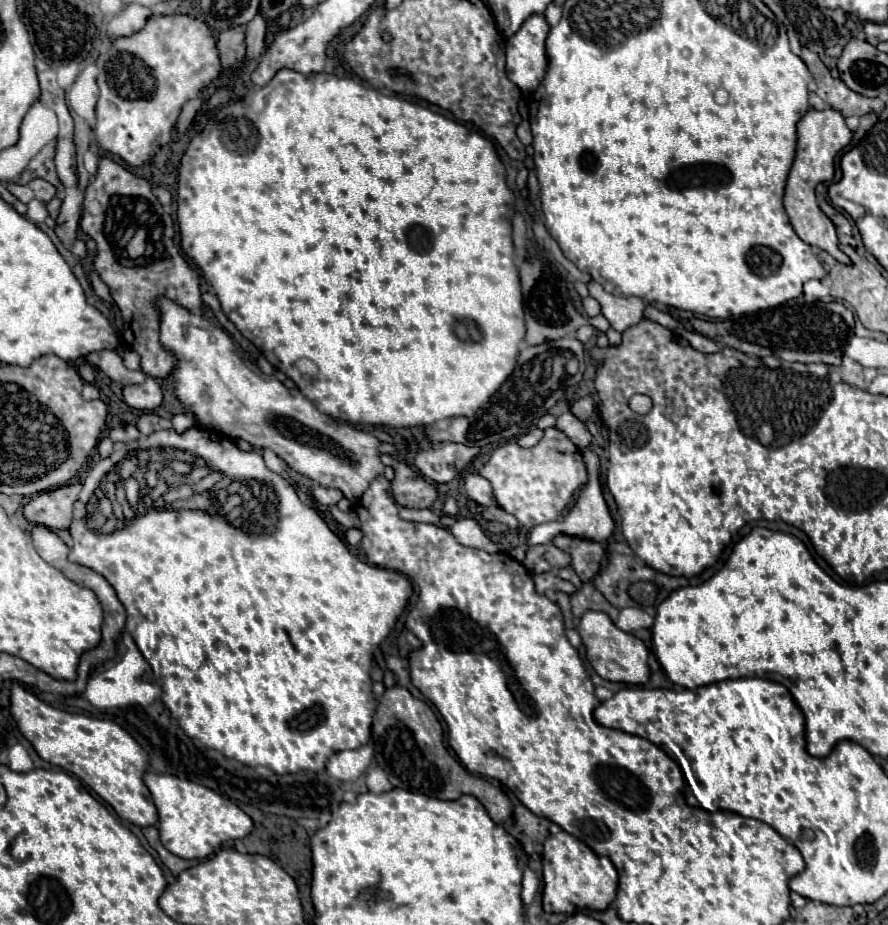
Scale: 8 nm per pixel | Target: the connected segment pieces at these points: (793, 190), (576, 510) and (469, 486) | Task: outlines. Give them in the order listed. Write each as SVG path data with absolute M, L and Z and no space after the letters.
M810 109L800 121L798 121L798 147L796 147L796 159L794 165L788 173L788 181L786 181L786 193L784 193L784 209L790 217L790 223L796 231L796 235L808 243L808 245L816 245L822 251L828 251L836 261L840 263L852 263L848 255L844 255L838 249L838 239L836 239L836 229L834 223L822 213L822 209L816 203L816 185L822 181L832 181L834 179L834 157L850 143L852 133L846 127L844 117L834 111L834 109L826 109L826 111L816 111Z
M582 449L582 455L584 455L584 465L586 465L586 471L588 471L588 483L586 487L582 487L580 495L578 495L578 501L574 503L574 507L564 515L560 517L558 521L552 521L552 523L546 523L544 527L534 527L530 531L530 537L528 537L528 543L524 545L518 545L514 549L510 549L510 555L516 559L516 561L524 561L524 555L530 547L534 545L540 545L540 543L550 543L552 537L560 535L560 533L566 533L566 535L572 535L572 537L580 537L580 539L592 539L596 543L604 543L612 537L612 531L614 531L614 521L610 517L610 511L608 511L608 505L602 497L602 487L600 487L600 479L598 479L598 455L592 453L590 449Z
M468 475L466 481L464 481L464 489L466 489L466 495L472 501L482 503L482 505L496 505L494 497L492 497L492 487L490 487L490 483L484 477Z

